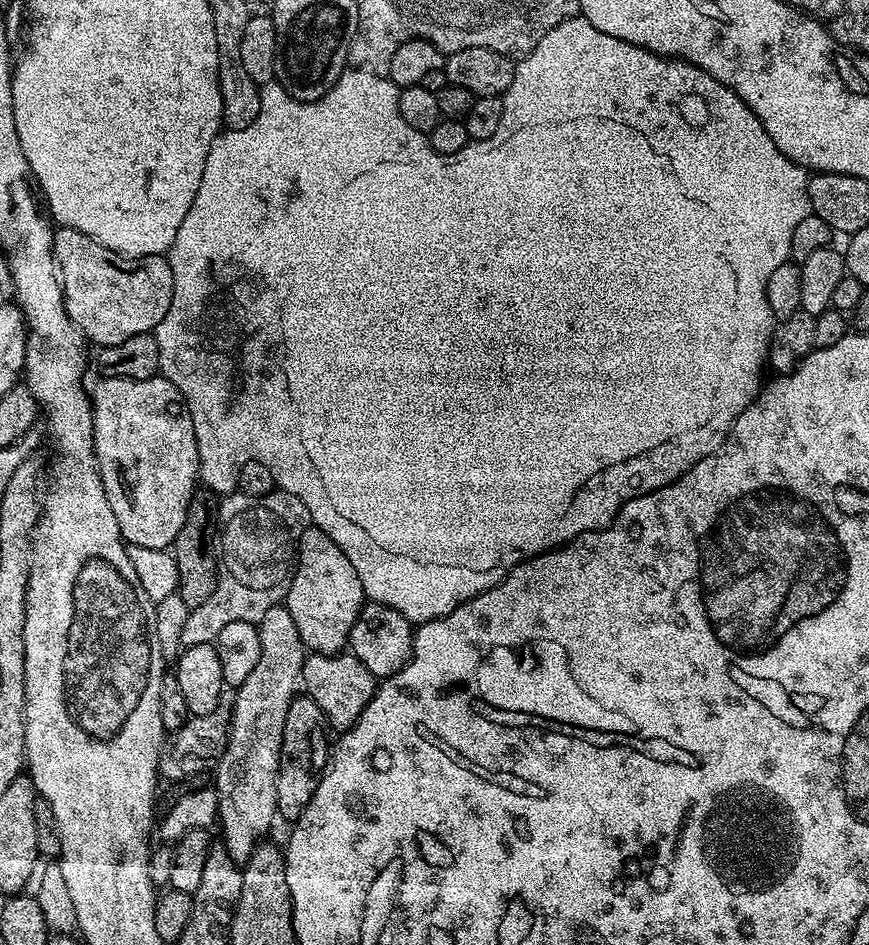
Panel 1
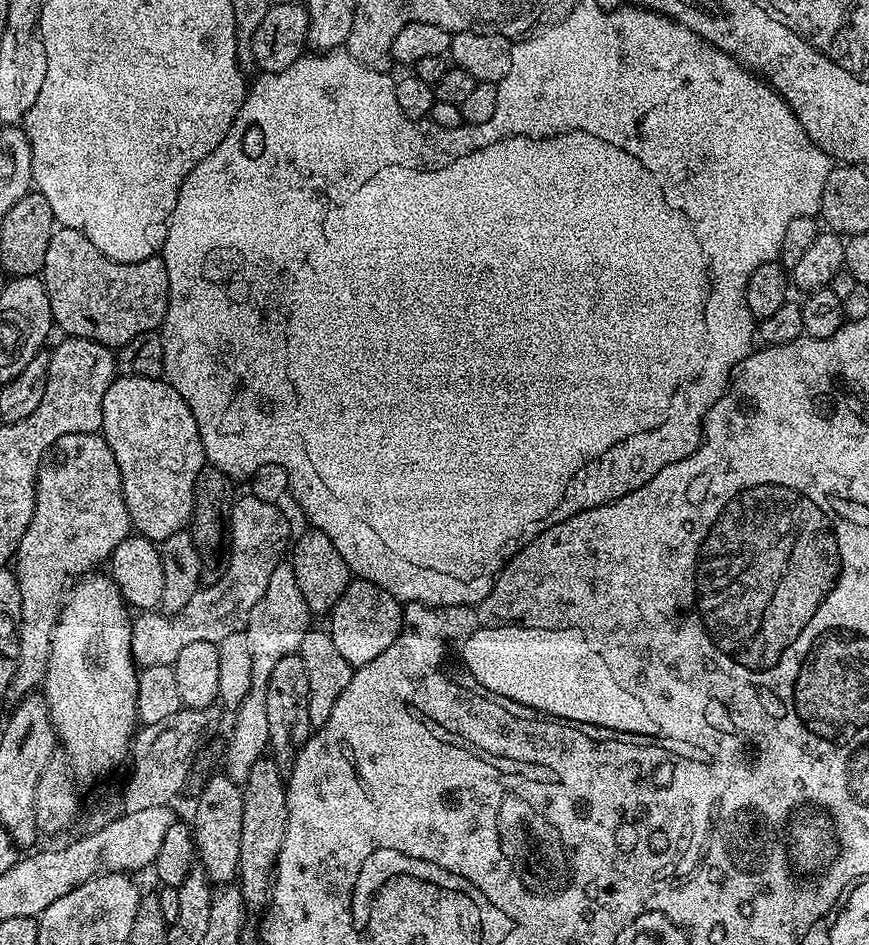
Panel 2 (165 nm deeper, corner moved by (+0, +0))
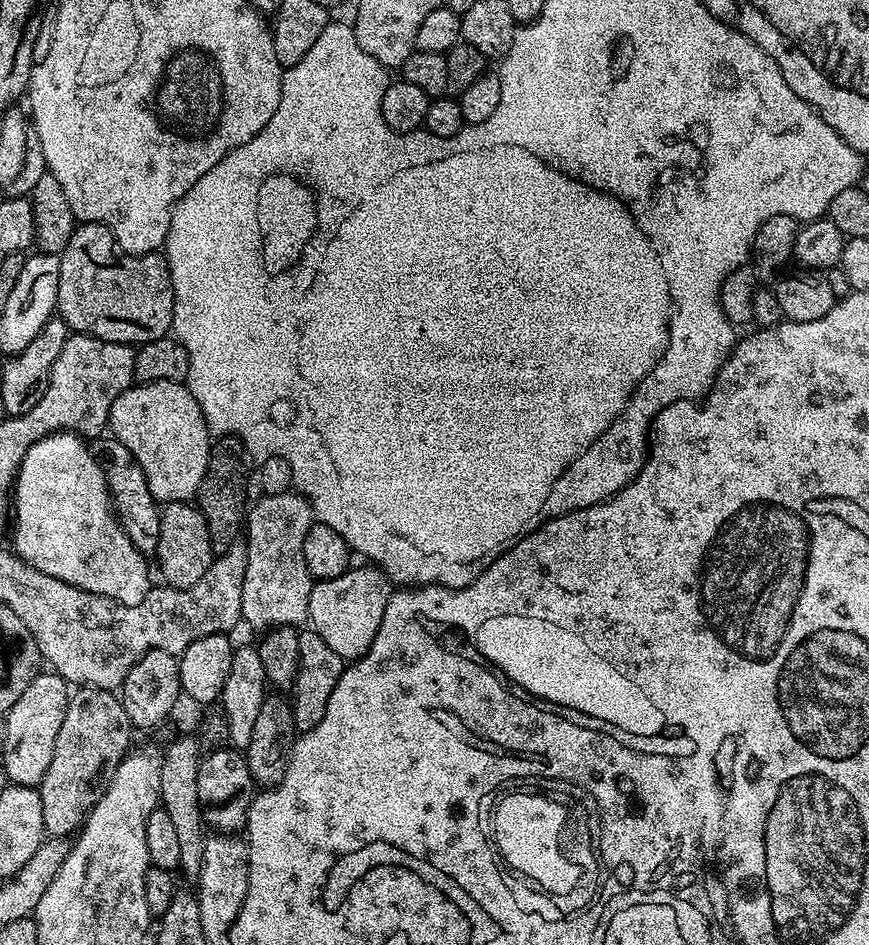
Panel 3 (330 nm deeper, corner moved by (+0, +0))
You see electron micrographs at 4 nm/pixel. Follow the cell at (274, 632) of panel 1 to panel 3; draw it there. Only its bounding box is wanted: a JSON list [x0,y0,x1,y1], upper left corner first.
[242,490,314,630]

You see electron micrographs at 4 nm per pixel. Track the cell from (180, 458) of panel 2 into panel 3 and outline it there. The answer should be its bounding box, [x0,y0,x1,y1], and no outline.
[108,380,213,505]

